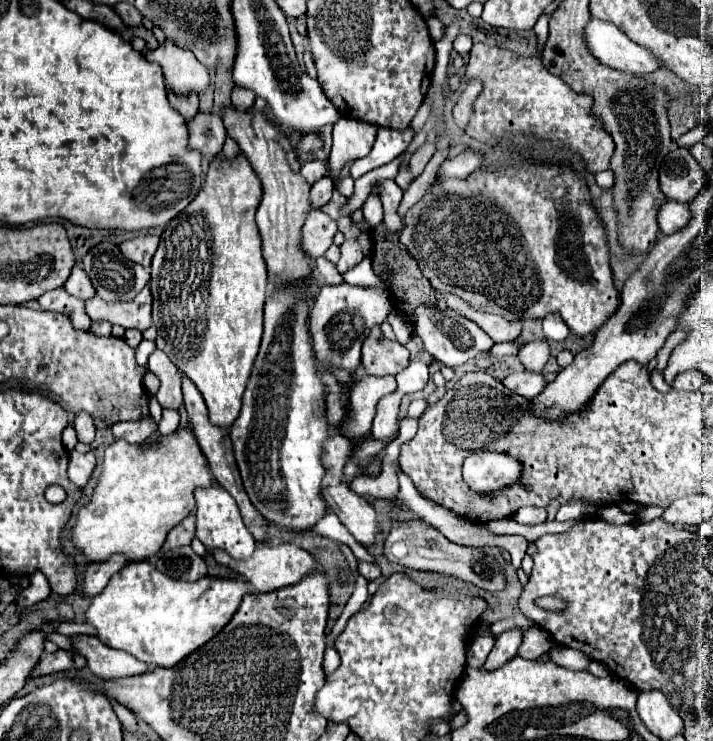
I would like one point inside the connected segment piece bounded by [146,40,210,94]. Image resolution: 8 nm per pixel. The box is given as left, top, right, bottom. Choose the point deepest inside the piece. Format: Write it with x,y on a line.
183,73

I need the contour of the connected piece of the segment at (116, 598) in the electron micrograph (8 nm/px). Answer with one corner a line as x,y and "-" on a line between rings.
130,562
118,574
112,576
102,594
92,598
92,604
86,610
86,622
98,622
98,638
106,646
124,650
134,658
146,662
148,666
170,668
178,664
182,658
186,658
190,652
206,644
214,634
218,634
232,620
244,594
248,592
250,588
244,580
204,576
198,582
178,582
158,572
148,562

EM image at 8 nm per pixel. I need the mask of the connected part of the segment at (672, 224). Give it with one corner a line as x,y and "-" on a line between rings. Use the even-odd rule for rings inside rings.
668,200
666,204
662,204
658,212
658,226
662,234
674,234
682,230
688,220
690,220
688,204
680,204
674,200

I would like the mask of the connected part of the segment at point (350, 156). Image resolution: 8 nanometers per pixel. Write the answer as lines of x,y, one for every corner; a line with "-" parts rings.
340,118
334,124
334,144
328,160
330,178
334,178
334,172
340,172
340,168
347,162
367,156
374,146
376,132
378,128
374,128
374,124

